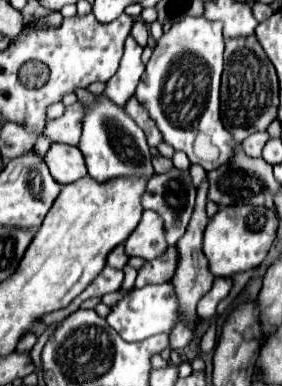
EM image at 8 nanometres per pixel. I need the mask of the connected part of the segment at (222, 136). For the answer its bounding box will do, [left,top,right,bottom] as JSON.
[136,16,234,170]

